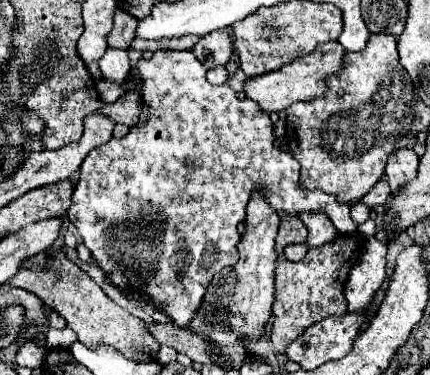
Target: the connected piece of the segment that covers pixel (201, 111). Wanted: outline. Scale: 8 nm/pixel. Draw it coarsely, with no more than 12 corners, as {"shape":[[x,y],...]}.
{"shape":[[190,50],[140,60],[138,122],[80,164],[70,220],[186,328],[250,190],[298,188],[272,120]]}

